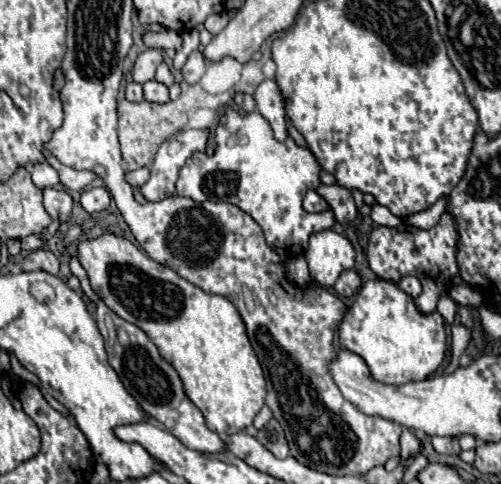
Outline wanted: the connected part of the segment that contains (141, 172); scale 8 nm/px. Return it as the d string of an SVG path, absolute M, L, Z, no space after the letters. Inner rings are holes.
M140 167L140 169L134 169L134 171L126 171L126 181L132 185L132 187L140 187L148 181L150 177L150 169L148 167Z

